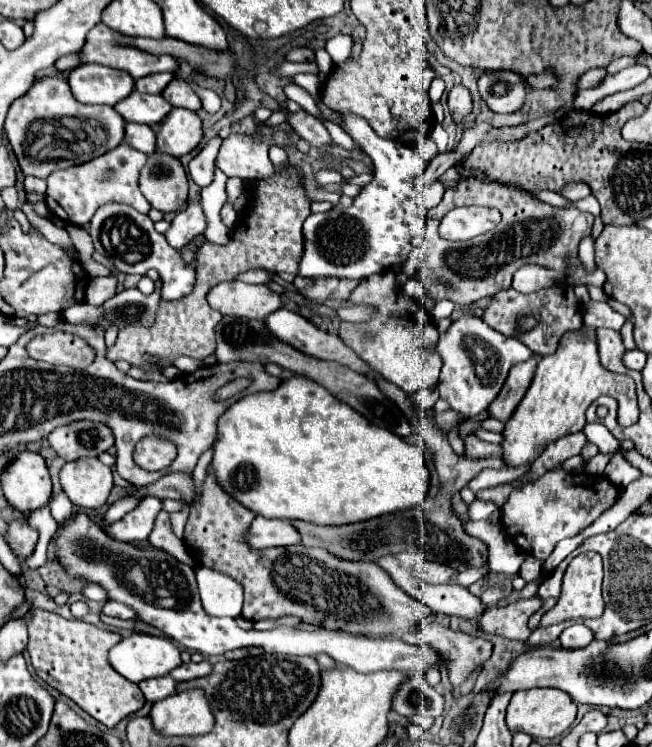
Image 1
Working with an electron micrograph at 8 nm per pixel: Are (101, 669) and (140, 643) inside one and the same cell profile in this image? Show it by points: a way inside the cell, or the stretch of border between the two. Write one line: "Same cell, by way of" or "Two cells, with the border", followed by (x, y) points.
Two cells, with the border (123, 638), (110, 651), (110, 665), (122, 677), (138, 684)

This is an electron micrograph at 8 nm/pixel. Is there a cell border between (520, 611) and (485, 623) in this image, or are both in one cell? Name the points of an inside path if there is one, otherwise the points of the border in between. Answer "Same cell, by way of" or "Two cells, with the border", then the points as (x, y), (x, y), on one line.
Same cell, by way of (503, 620)

